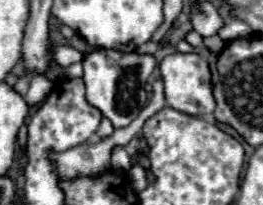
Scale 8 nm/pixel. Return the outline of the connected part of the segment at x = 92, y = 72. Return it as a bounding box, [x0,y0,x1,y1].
[83,49,155,129]

